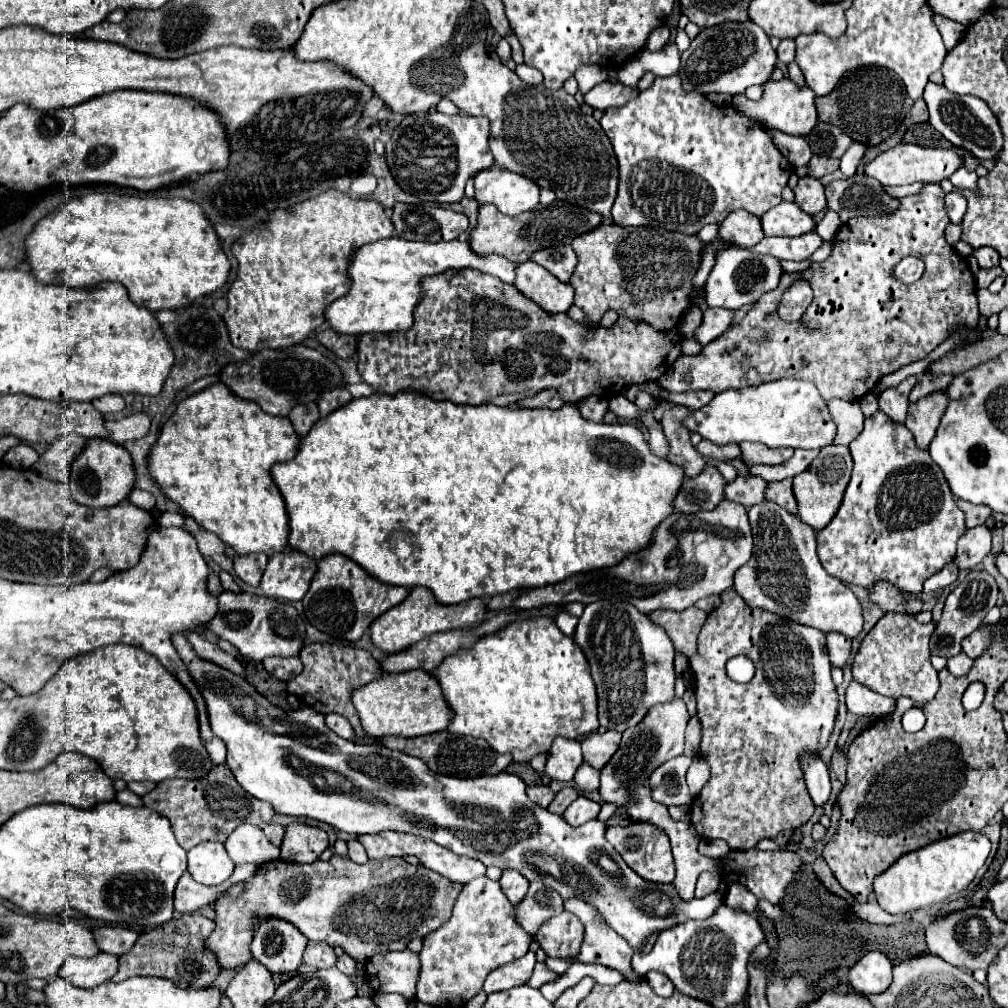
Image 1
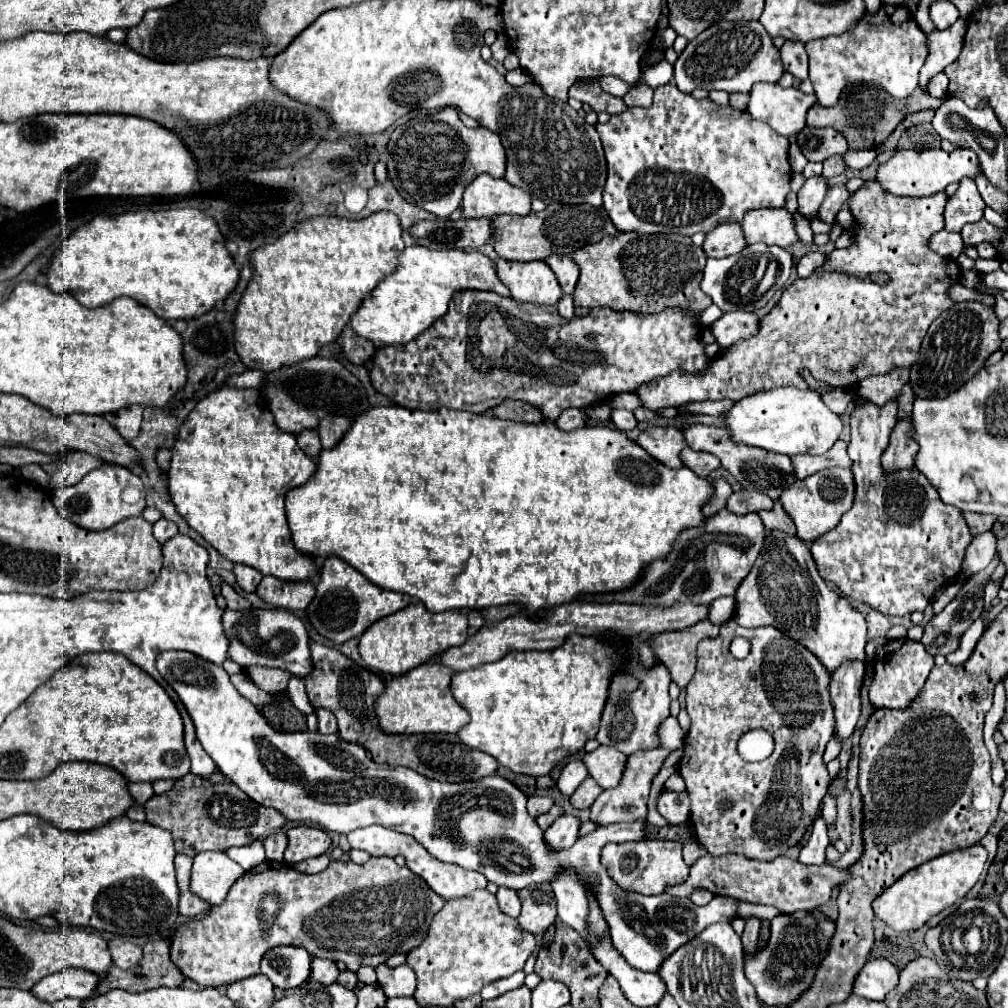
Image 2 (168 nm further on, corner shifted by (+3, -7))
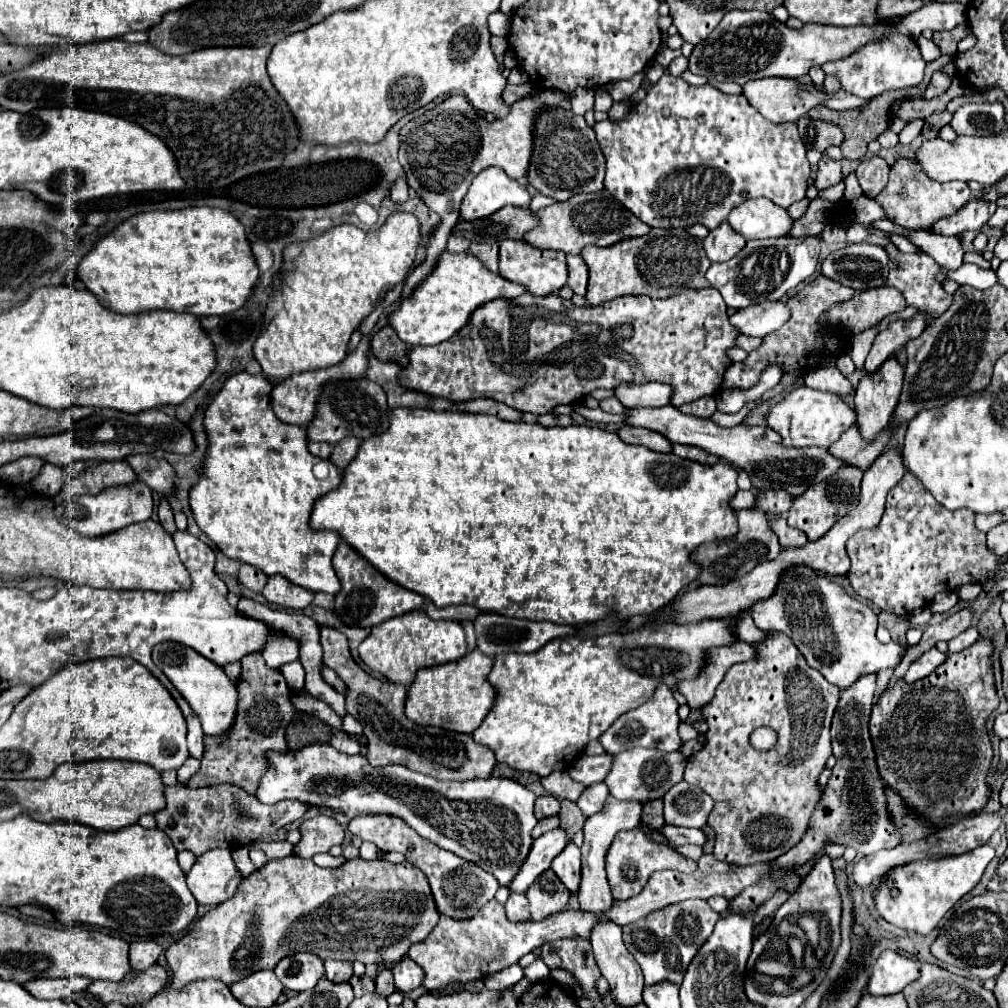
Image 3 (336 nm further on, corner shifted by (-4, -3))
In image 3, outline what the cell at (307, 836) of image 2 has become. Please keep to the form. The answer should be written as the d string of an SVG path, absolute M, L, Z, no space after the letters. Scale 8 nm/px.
M317 815L301 823L301 841L295 847L295 855L311 859L315 853L327 853L333 845L341 845L345 831L337 819Z

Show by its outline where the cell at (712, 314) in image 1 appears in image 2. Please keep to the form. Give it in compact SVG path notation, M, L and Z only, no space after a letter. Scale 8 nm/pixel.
M746 311L724 313L718 321L710 325L710 331L714 333L720 347L730 347L732 343L752 337L758 331L758 317Z

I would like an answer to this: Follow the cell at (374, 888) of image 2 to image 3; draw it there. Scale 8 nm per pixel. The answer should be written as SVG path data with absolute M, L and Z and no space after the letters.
M289 855L283 859L267 861L265 867L253 871L239 883L237 893L225 903L211 909L201 917L187 935L173 943L167 951L167 963L173 971L171 989L181 989L187 983L203 977L223 981L227 987L249 977L261 969L273 969L281 959L307 951L319 959L337 961L361 961L361 963L397 963L417 941L423 941L439 921L435 903L431 899L431 887L423 871L415 865L389 863L383 859L365 861L361 857L347 859L341 867L317 867L311 859Z

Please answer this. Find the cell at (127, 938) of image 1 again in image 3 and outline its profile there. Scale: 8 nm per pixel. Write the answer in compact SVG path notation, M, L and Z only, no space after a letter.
M135 941L131 943L131 951L129 951L131 967L135 971L145 971L147 967L157 963L161 953L163 953L163 947L155 941Z

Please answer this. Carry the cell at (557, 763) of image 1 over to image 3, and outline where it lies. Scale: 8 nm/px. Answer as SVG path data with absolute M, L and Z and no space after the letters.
M603 753L597 757L581 755L569 767L569 775L579 783L593 785L593 783L601 783L607 777L607 773L611 771L611 765L613 765L613 755L609 753Z

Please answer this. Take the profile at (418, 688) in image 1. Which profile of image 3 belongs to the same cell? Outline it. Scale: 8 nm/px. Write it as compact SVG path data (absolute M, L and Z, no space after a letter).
M471 651L459 661L417 671L417 677L407 693L407 717L419 725L443 727L457 733L473 733L483 723L497 699L497 689L487 681L491 667L491 657L483 655L481 651Z

